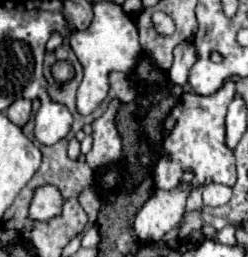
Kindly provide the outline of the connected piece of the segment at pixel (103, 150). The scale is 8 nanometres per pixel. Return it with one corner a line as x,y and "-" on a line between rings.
114,98
108,102
106,112
92,122
92,130
94,130
94,146
92,150
86,154
86,162
92,170
98,170
102,166
112,166
120,160
122,150
120,150
120,134
116,130
114,124
114,116
120,108
120,100

